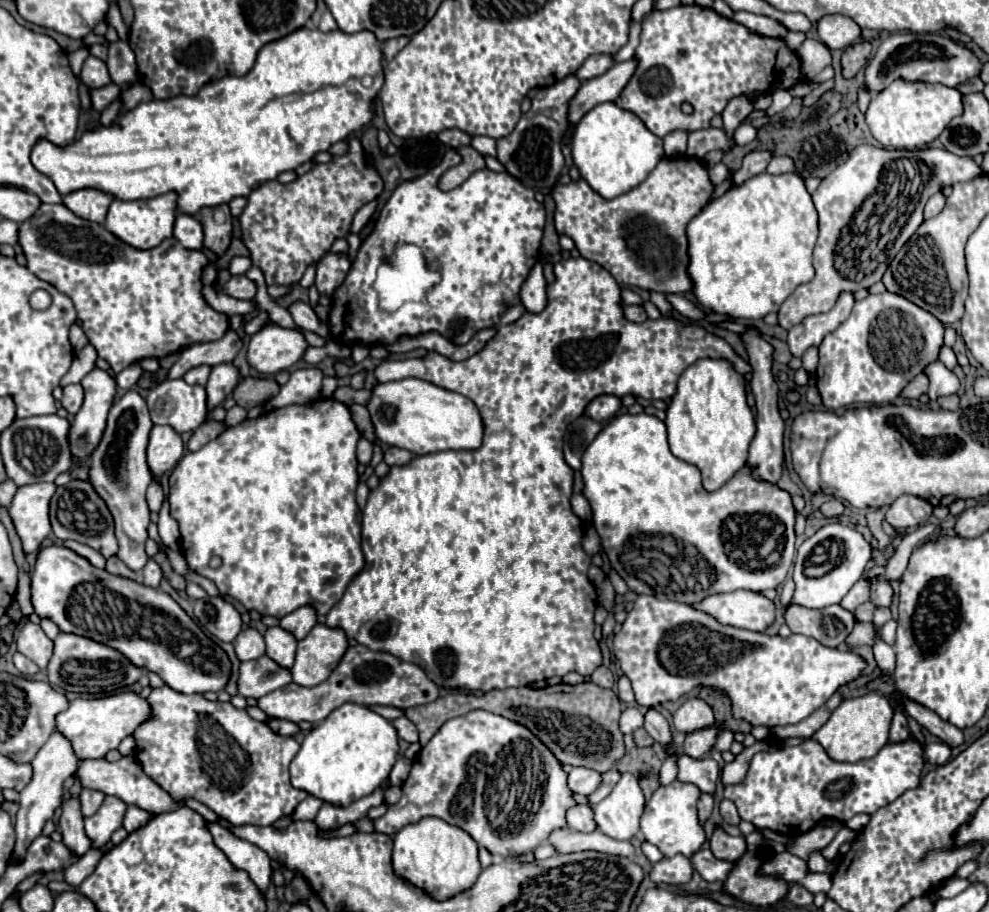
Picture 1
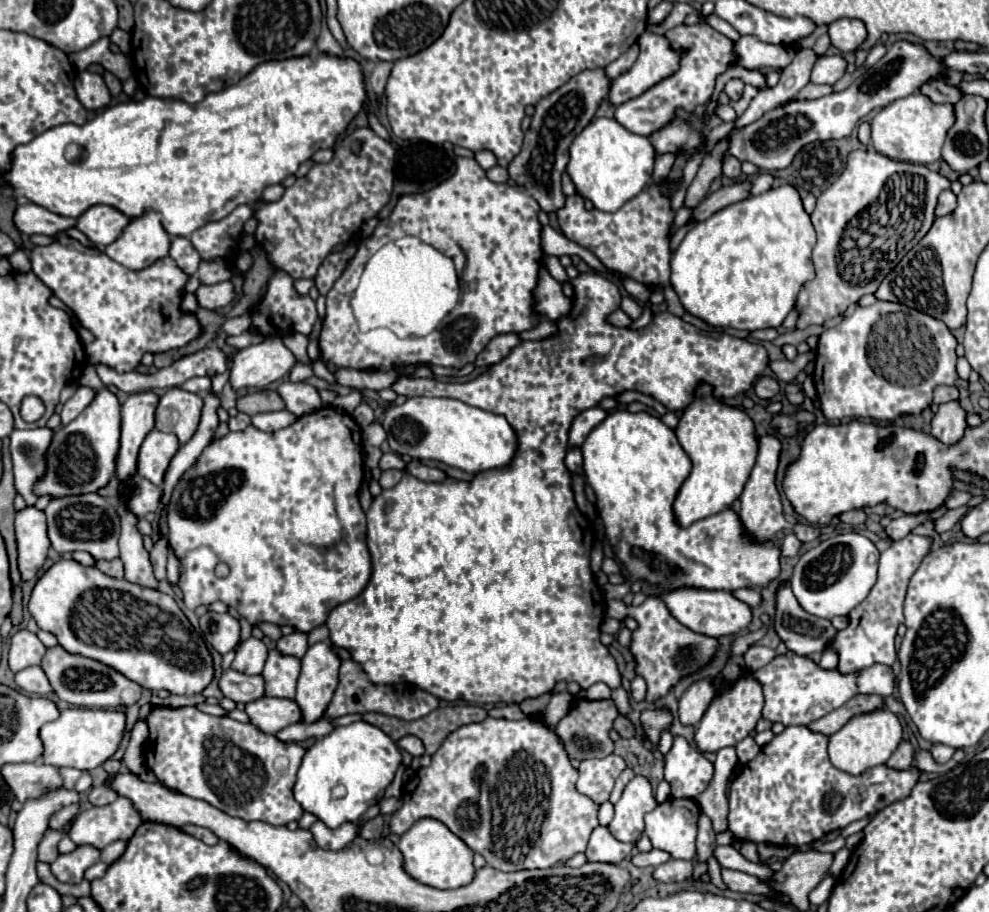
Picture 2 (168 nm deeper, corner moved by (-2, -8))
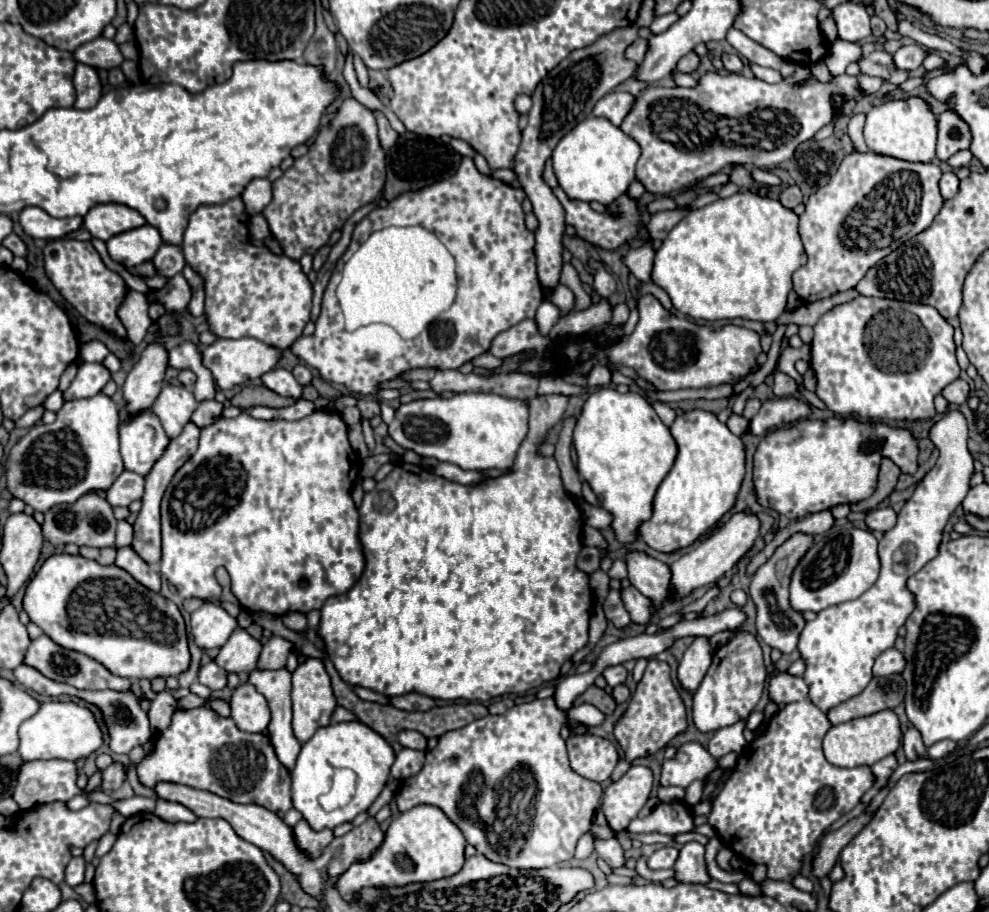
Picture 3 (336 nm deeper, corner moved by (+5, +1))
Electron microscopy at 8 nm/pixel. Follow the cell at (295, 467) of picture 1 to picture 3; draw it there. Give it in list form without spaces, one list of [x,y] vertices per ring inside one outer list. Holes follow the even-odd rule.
[[[314,410],[310,416],[296,420],[296,422],[256,420],[256,418],[248,416],[246,412],[242,412],[236,418],[220,418],[218,422],[202,428],[198,450],[174,474],[168,490],[164,492],[164,498],[162,498],[162,562],[160,562],[162,574],[168,578],[170,584],[176,586],[176,590],[182,598],[206,598],[206,600],[216,602],[216,598],[222,592],[222,586],[218,584],[214,570],[218,566],[224,566],[232,580],[230,590],[246,610],[262,610],[262,612],[270,612],[276,616],[284,616],[286,612],[308,614],[312,610],[320,610],[326,598],[348,592],[348,588],[352,588],[352,584],[356,584],[356,580],[360,578],[360,574],[364,570],[364,554],[362,554],[360,538],[358,538],[360,518],[358,518],[358,510],[350,496],[358,470],[360,470],[360,458],[348,442],[348,426],[338,412]],[[302,580],[306,580],[308,584],[302,586],[300,584]]]

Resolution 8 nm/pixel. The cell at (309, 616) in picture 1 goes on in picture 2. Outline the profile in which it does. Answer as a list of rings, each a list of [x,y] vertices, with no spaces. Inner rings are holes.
[[[291,633],[291,635],[285,635],[277,641],[277,651],[281,655],[291,655],[291,657],[297,657],[301,659],[307,651],[307,635],[305,633]]]

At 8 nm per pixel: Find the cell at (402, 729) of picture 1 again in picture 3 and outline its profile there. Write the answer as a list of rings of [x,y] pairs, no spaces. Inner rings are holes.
[[[402,730],[398,734],[398,742],[406,748],[414,748],[414,750],[424,750],[426,748],[426,738],[420,732],[414,730]]]

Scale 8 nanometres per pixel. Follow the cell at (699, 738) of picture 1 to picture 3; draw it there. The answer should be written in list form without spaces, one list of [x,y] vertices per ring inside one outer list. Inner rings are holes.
[[[736,630],[734,638],[726,646],[716,650],[708,674],[694,692],[694,704],[692,704],[694,726],[700,732],[716,732],[720,728],[746,720],[762,696],[766,676],[768,674],[762,662],[762,650],[756,638],[752,634]]]

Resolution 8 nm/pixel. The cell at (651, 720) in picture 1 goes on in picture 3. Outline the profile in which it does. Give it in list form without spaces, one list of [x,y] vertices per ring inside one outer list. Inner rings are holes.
[[[686,742],[684,746],[680,746],[676,750],[674,758],[664,760],[660,784],[662,786],[680,786],[680,788],[686,788],[690,782],[706,778],[716,766],[734,768],[736,760],[738,760],[738,754],[730,752],[728,756],[724,756],[716,764],[716,760],[708,754],[708,750],[702,748],[698,742]]]

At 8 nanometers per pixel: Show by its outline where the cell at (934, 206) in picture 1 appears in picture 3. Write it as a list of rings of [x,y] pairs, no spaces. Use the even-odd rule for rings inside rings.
[[[948,172],[948,174],[942,174],[942,178],[940,178],[940,194],[948,200],[948,198],[952,198],[956,192],[958,192],[958,178],[956,178],[956,174],[954,172]]]

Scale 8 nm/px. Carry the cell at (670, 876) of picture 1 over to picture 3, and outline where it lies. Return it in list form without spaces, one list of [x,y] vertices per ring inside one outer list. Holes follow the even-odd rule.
[[[664,846],[664,848],[656,850],[656,852],[648,858],[648,868],[652,868],[652,870],[672,868],[676,860],[678,860],[678,848],[676,848],[676,846]]]

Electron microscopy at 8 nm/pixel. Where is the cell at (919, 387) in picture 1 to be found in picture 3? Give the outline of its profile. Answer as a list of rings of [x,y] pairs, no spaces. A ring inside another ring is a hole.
[[[954,380],[952,384],[948,384],[948,388],[944,388],[942,396],[948,400],[950,406],[960,406],[966,398],[968,398],[970,386],[964,380]]]

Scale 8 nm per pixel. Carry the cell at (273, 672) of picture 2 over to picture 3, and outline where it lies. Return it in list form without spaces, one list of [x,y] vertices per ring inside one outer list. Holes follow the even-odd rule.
[[[254,668],[248,682],[262,692],[270,704],[272,720],[268,724],[268,738],[274,744],[278,760],[292,770],[300,752],[300,742],[292,732],[292,702],[290,702],[290,680],[288,668],[278,668],[276,672],[264,672]]]

